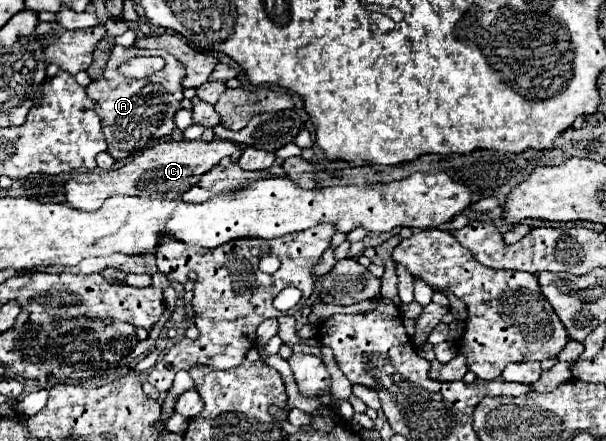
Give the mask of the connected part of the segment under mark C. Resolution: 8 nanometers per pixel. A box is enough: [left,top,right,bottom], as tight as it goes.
[65,139,239,211]

